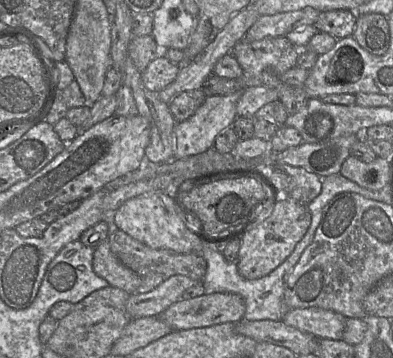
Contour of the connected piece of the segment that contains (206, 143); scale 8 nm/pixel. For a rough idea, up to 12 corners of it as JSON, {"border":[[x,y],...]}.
{"border":[[241,93],[208,96],[177,123],[174,158],[213,147]]}

